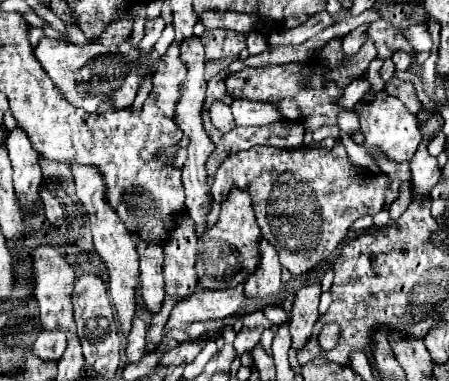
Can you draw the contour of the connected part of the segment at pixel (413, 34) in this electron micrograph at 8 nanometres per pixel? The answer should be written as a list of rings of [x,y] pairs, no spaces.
[[[406,29],[404,37],[412,43],[412,47],[416,51],[430,51],[430,47],[432,47],[432,39],[426,29]]]

